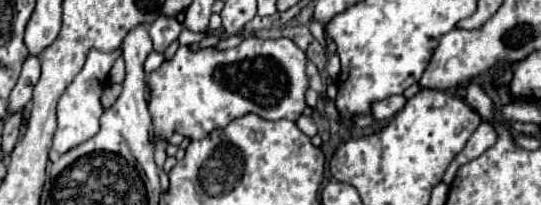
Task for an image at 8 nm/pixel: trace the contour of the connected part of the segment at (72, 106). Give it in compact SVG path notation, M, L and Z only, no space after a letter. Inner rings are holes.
M97 49L89 51L83 69L69 83L69 87L65 89L65 93L61 95L59 105L57 105L57 131L53 135L53 149L57 153L65 153L65 151L73 149L75 145L87 141L89 137L93 137L99 131L99 117L103 113L99 97L101 97L103 87L107 83L107 75L109 75L111 65L119 57L121 57L121 49L109 51L109 53L103 53L103 51L97 51Z

